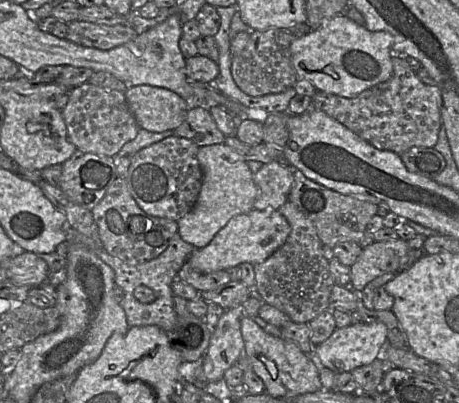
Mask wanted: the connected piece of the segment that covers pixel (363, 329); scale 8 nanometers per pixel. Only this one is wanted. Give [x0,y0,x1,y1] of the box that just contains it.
[314,323,387,373]

